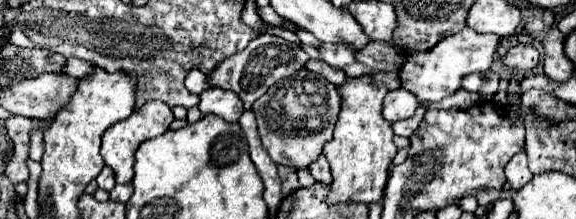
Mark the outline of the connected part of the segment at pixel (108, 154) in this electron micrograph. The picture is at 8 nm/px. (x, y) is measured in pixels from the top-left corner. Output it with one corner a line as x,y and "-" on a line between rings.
153,100
143,104
143,108
139,112
133,112
127,120
121,120
117,124
113,124
105,134
103,134
103,144
101,144
101,156
105,160
105,164
109,168
113,168
115,172
115,180
119,184
127,184
133,180
133,154
139,148
139,144
147,138
155,138
159,134
163,134
169,124
173,122
173,114
171,108
161,102
161,100

